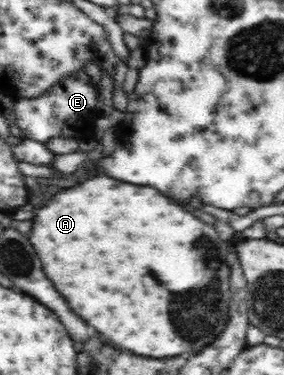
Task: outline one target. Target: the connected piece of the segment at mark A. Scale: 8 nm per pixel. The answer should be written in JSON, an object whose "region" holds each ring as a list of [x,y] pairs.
{"region":[[[96,177],[96,179],[80,183],[78,187],[56,193],[56,197],[52,197],[42,209],[36,211],[36,219],[34,219],[33,225],[30,241],[32,241],[36,253],[42,259],[46,275],[50,275],[50,279],[54,279],[54,283],[58,283],[58,291],[62,291],[62,295],[66,295],[66,301],[70,303],[70,307],[74,307],[74,311],[78,311],[78,315],[88,325],[92,325],[98,333],[108,337],[118,347],[124,347],[124,349],[128,349],[136,355],[154,357],[154,359],[164,357],[165,359],[166,357],[176,357],[176,355],[188,353],[188,351],[204,349],[225,328],[224,325],[228,321],[228,297],[222,295],[220,289],[224,293],[228,293],[230,283],[228,283],[228,273],[224,277],[220,277],[220,271],[222,271],[222,267],[224,269],[231,267],[230,263],[226,261],[228,259],[226,255],[230,251],[230,243],[222,241],[218,233],[214,231],[214,227],[206,225],[204,221],[200,221],[192,213],[184,211],[174,201],[170,201],[168,197],[158,193],[154,187],[140,187],[140,185],[132,185],[132,183],[122,183],[122,181],[116,181],[112,177]]]}

